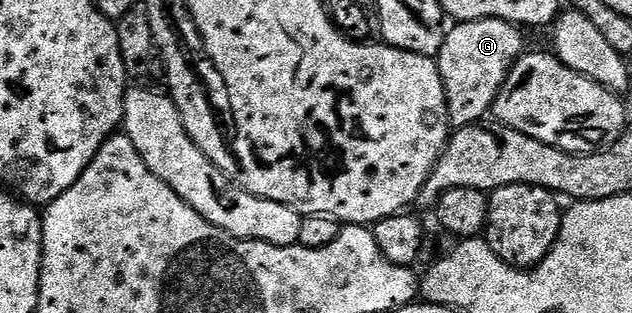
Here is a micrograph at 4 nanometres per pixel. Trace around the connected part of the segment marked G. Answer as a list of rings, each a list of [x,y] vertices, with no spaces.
[[[495,18],[457,22],[446,31],[445,41],[435,59],[447,98],[449,122],[454,129],[466,128],[490,115],[507,74],[526,51],[524,35],[526,33],[518,25]]]

